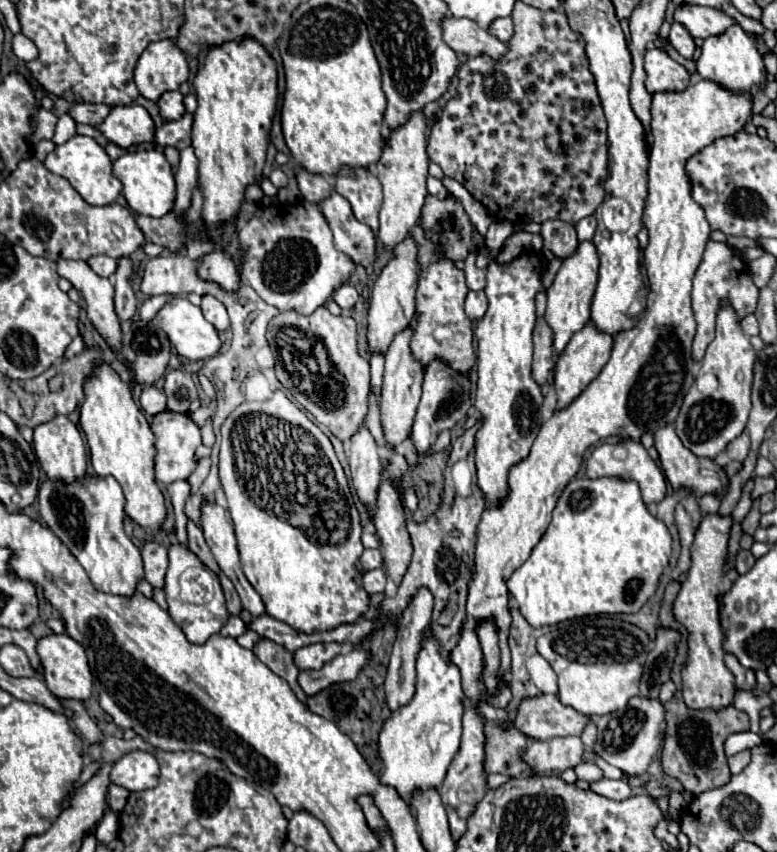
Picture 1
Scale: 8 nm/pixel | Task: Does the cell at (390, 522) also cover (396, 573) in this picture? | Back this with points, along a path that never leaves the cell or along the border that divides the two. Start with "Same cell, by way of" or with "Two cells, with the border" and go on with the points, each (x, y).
Same cell, by way of (398, 566)

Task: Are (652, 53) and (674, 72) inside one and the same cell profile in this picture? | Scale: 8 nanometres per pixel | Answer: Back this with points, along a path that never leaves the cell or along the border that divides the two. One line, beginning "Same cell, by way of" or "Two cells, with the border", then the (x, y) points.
Same cell, by way of (664, 63)

